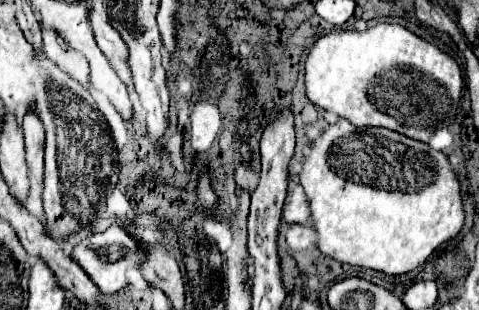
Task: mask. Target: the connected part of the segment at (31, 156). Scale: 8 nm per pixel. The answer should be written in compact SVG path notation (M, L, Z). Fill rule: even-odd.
M28 111L24 115L22 129L24 129L26 161L30 169L32 189L38 189L42 185L42 175L44 175L44 127L36 111Z

